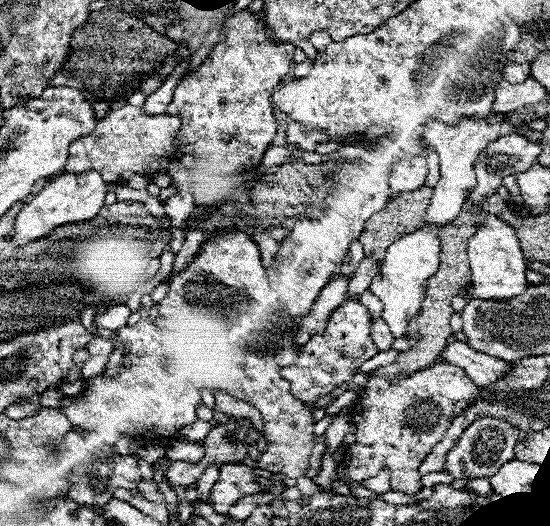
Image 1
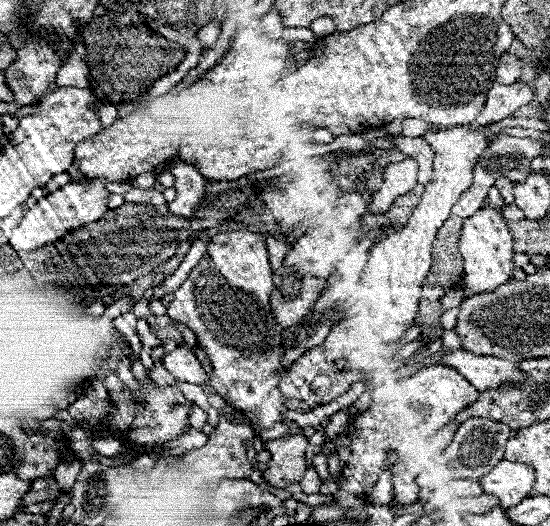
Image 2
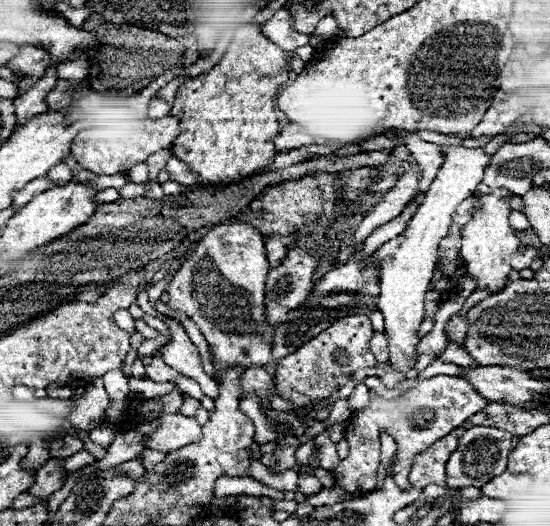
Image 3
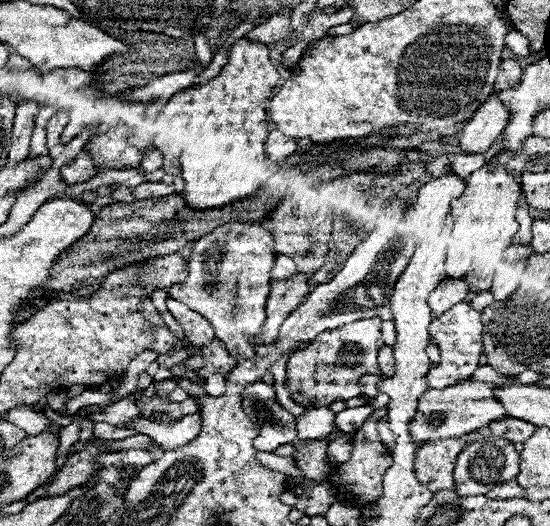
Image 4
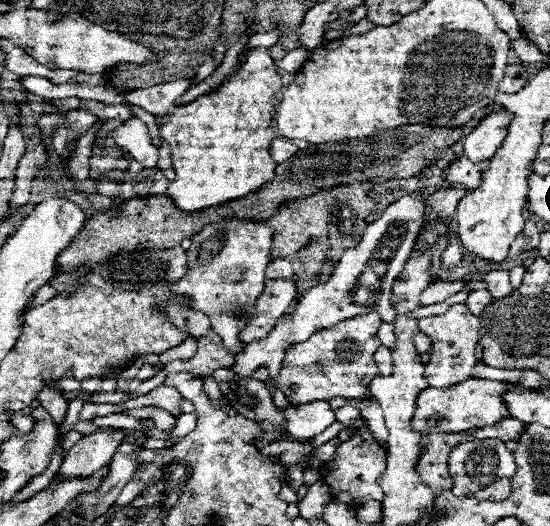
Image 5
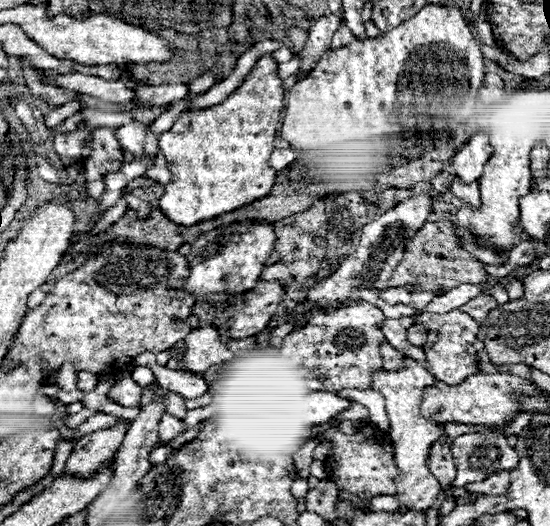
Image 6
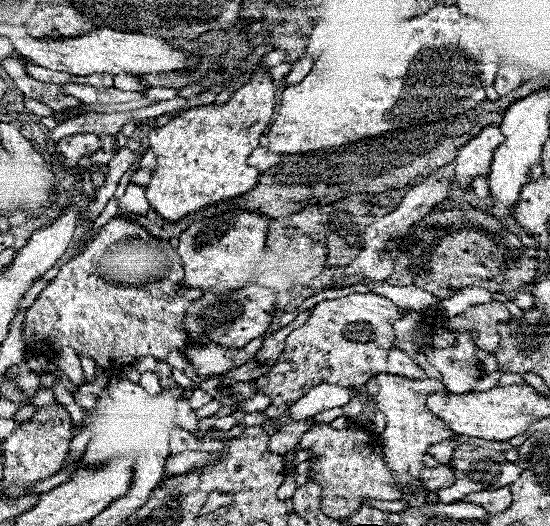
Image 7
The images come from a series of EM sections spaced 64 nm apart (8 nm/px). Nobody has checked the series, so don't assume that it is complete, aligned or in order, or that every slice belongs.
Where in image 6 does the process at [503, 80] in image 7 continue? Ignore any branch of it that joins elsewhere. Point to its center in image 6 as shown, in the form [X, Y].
[493, 88]

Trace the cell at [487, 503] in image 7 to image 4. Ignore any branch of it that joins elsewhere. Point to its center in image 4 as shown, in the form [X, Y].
[505, 492]

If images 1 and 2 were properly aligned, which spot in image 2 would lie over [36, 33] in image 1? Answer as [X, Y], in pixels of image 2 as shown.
[45, 34]

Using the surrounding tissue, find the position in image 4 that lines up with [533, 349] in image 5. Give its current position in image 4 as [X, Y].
[539, 352]

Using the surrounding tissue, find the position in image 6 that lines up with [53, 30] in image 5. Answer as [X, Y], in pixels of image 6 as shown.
[59, 18]

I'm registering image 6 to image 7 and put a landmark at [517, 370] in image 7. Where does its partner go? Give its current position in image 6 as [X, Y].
[511, 357]

